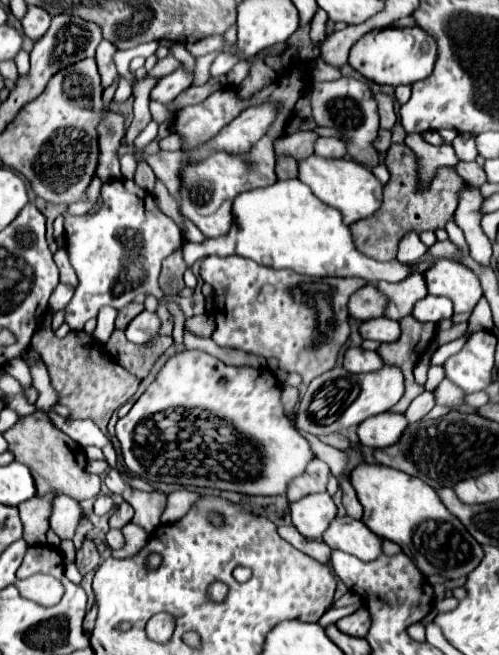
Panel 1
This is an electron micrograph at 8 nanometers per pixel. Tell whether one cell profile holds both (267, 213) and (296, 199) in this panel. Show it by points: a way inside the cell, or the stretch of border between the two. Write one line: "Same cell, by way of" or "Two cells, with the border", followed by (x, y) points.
Same cell, by way of (282, 207)

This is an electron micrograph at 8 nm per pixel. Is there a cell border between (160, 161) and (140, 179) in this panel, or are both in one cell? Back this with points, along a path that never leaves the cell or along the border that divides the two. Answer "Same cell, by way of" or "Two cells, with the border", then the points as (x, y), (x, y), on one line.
Two cells, with the border (144, 159), (148, 163), (148, 166), (150, 166), (150, 168), (152, 168), (152, 170), (154, 171), (157, 180)

